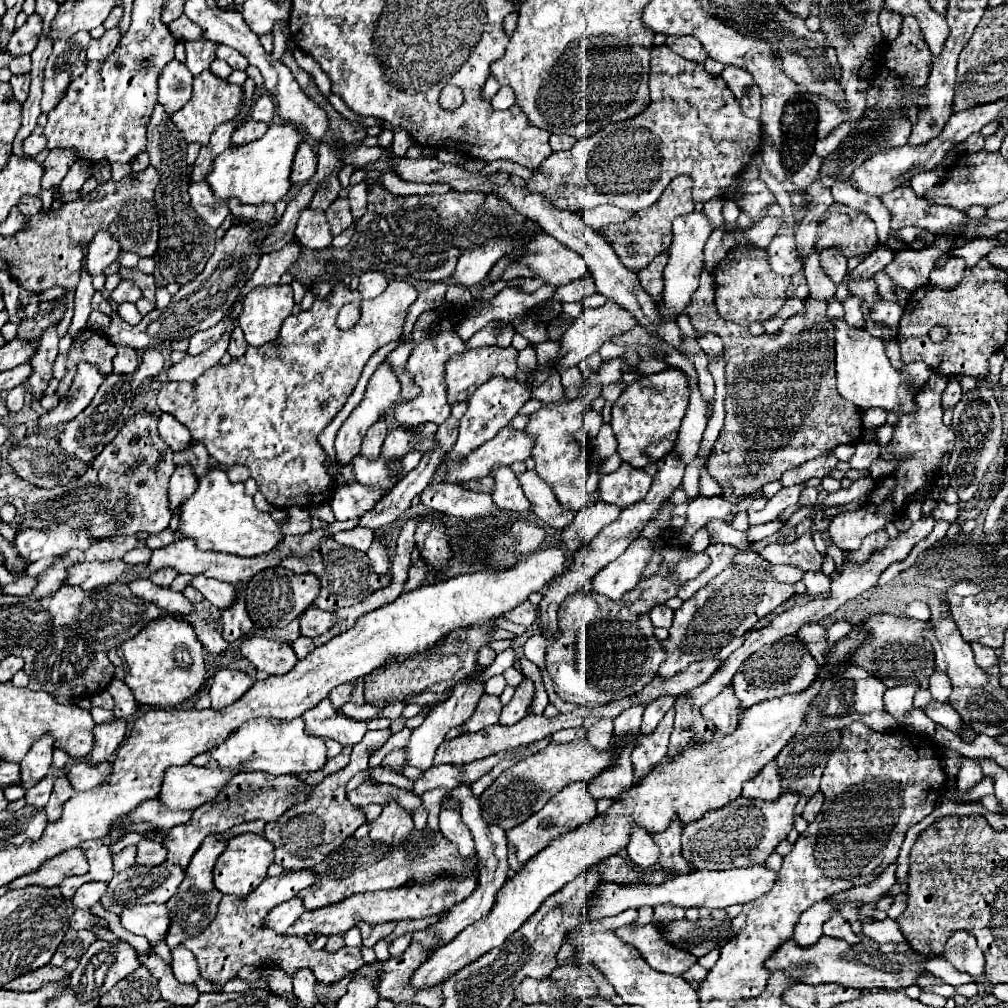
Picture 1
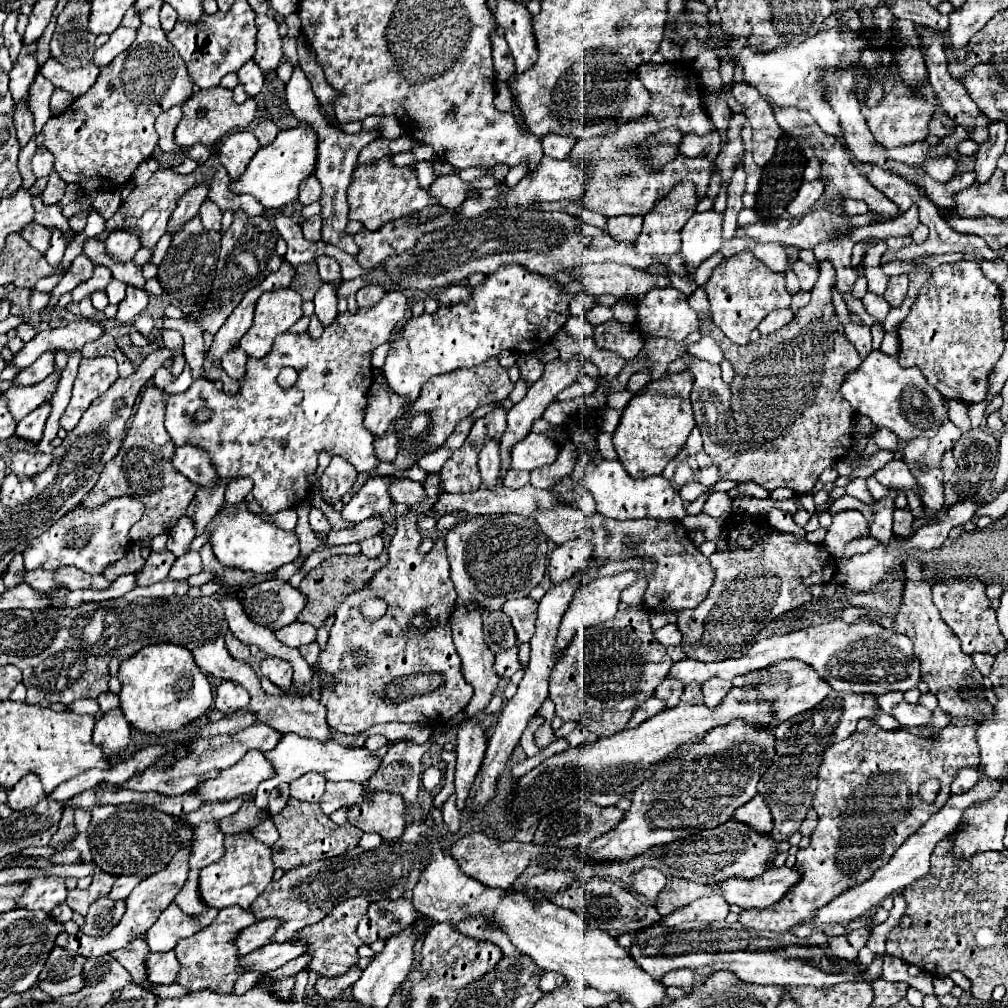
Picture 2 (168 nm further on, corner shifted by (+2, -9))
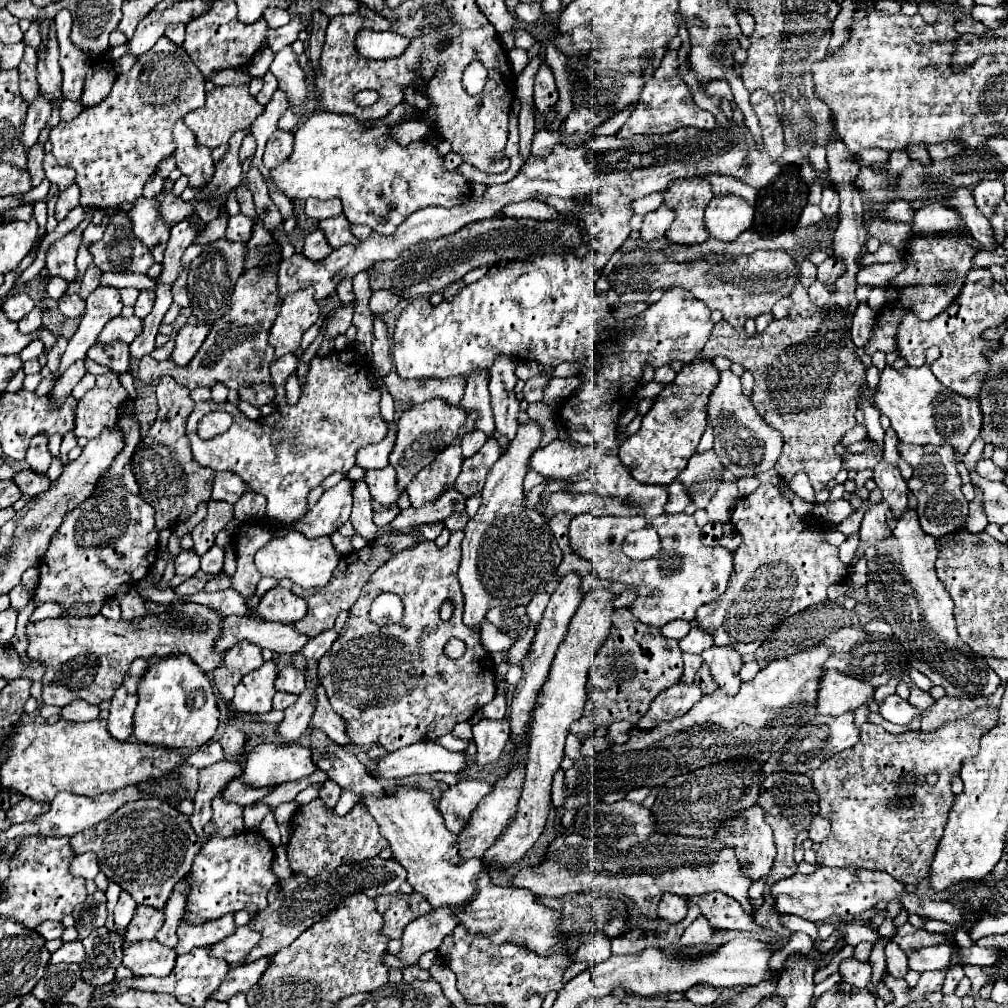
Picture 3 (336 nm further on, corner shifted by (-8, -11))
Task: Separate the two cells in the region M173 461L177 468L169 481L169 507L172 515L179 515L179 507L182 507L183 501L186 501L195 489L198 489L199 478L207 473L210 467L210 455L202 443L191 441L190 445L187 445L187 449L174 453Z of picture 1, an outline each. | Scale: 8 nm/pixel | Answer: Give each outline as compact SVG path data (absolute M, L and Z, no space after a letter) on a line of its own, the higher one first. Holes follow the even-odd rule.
M191 441L187 449L183 449L182 452L174 453L173 461L177 467L190 465L197 480L203 477L210 467L210 455L204 445L197 441Z
M179 465L169 481L169 507L172 515L179 515L183 501L198 489L198 480L190 465Z

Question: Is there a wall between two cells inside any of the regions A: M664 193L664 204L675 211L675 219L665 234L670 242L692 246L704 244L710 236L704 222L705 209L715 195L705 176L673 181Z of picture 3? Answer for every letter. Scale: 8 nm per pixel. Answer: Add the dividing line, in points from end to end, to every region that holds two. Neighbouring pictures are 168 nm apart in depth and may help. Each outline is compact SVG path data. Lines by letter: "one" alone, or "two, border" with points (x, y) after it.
A: one

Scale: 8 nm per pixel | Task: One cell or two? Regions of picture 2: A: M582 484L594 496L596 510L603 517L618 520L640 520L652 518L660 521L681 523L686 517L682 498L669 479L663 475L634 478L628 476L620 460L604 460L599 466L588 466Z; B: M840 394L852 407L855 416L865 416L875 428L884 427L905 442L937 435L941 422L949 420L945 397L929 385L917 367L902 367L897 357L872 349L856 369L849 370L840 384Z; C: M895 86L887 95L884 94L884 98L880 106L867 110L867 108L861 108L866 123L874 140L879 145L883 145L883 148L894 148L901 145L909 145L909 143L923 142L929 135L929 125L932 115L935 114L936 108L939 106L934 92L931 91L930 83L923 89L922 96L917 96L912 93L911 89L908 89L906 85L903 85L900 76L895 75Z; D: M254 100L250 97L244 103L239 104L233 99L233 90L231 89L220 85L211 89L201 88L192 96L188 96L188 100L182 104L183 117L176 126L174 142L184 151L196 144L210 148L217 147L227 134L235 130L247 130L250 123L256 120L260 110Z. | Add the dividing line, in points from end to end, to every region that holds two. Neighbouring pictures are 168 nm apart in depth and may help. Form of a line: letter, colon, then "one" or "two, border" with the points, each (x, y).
A: one
B: one
C: one
D: one

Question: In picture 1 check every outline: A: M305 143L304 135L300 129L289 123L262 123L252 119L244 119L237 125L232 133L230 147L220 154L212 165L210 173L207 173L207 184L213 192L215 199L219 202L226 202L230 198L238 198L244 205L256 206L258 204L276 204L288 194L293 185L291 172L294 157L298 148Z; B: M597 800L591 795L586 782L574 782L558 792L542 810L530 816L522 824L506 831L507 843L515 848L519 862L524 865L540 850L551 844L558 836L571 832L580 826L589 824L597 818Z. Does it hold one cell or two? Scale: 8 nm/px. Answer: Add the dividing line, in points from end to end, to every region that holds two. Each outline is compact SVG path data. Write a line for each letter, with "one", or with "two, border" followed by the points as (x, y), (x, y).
A: two, border (269, 125), (258, 139), (230, 147)
B: one

